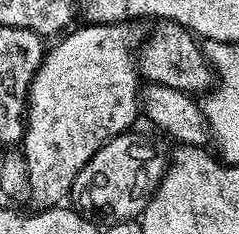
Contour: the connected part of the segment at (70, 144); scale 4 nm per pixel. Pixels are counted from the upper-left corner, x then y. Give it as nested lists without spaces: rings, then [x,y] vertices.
[[[138,20],[103,26],[82,24],[79,30],[71,29],[55,41],[59,42],[51,50],[49,47],[45,51],[40,68],[30,82],[20,143],[31,185],[29,201],[38,205],[35,207],[39,211],[61,207],[69,199],[80,168],[108,140],[127,133],[130,125],[140,118],[136,51],[144,37],[142,26]]]

